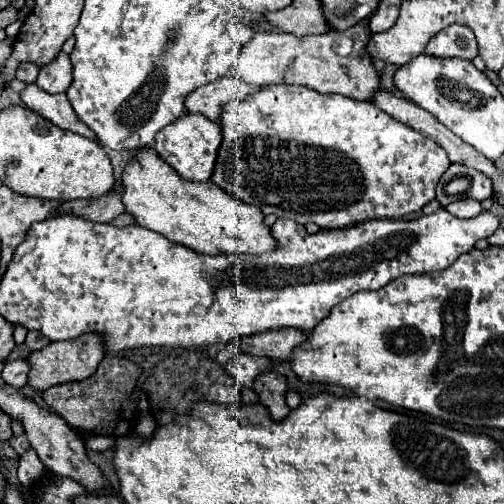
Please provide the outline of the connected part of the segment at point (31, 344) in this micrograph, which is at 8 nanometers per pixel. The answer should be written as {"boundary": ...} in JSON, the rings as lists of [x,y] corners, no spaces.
{"boundary":[[[29,330],[29,332],[27,332],[27,340],[25,340],[25,344],[27,344],[29,350],[41,350],[43,346],[49,344],[49,340],[45,340],[45,338],[41,336],[41,332],[37,332],[37,330]]]}

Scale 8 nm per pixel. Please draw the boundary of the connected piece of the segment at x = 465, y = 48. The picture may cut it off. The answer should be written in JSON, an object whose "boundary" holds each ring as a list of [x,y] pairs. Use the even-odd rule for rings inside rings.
{"boundary":[[[453,24],[441,30],[439,34],[435,34],[429,40],[425,52],[431,56],[441,56],[441,58],[457,56],[457,58],[471,60],[477,56],[477,40],[469,28]]]}

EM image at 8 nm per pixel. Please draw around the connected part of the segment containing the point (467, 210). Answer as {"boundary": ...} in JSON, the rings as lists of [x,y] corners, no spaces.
{"boundary":[[[457,200],[457,202],[449,204],[449,206],[445,206],[445,210],[451,212],[451,214],[455,214],[457,218],[473,218],[483,208],[481,208],[481,204],[477,200]]]}

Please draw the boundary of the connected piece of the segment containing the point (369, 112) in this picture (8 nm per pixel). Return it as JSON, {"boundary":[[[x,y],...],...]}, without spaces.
{"boundary":[[[265,86],[245,100],[229,102],[221,124],[223,144],[211,182],[237,200],[259,206],[265,214],[291,218],[303,226],[313,222],[323,230],[419,212],[435,198],[435,186],[451,164],[439,144],[393,120],[371,102],[359,102],[341,94],[319,94],[305,86]]]}

